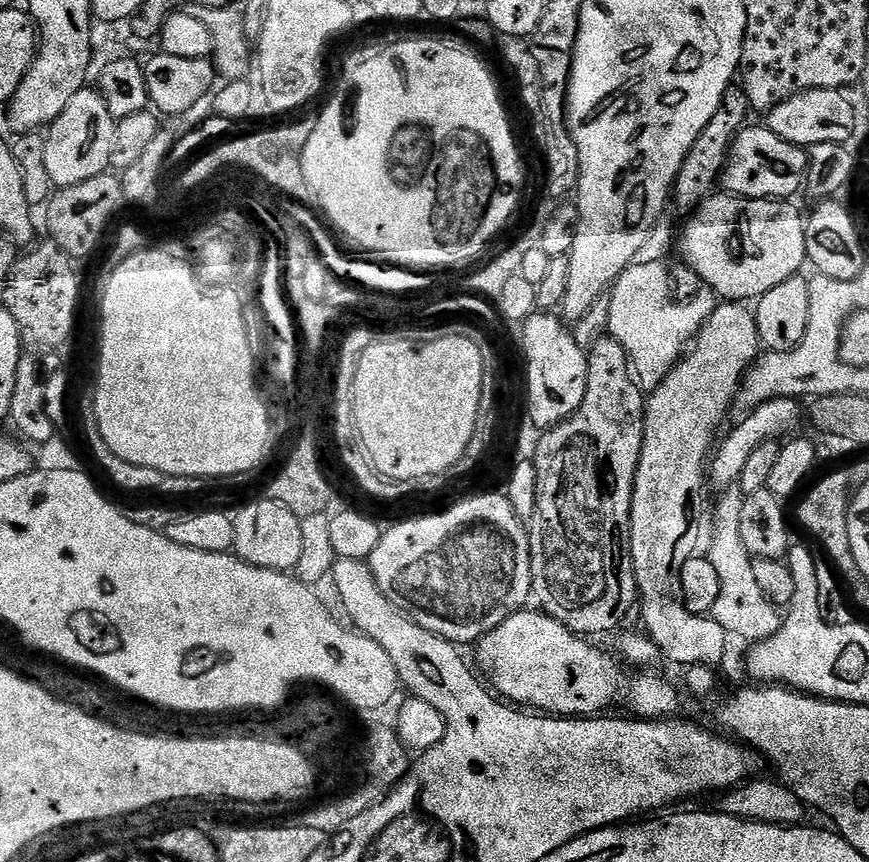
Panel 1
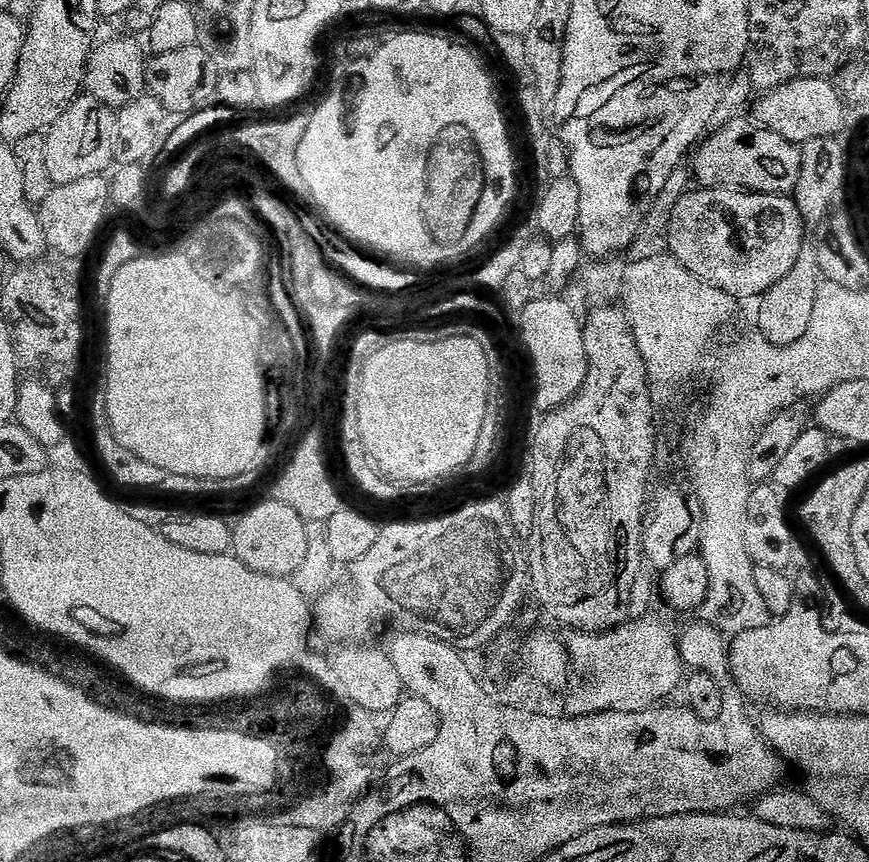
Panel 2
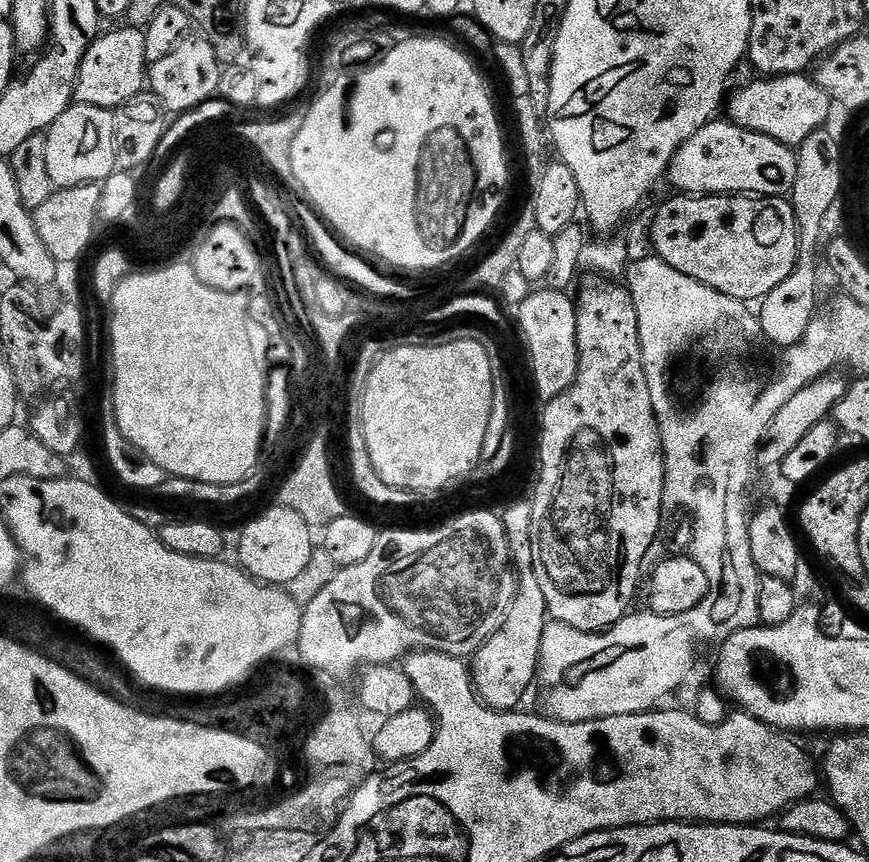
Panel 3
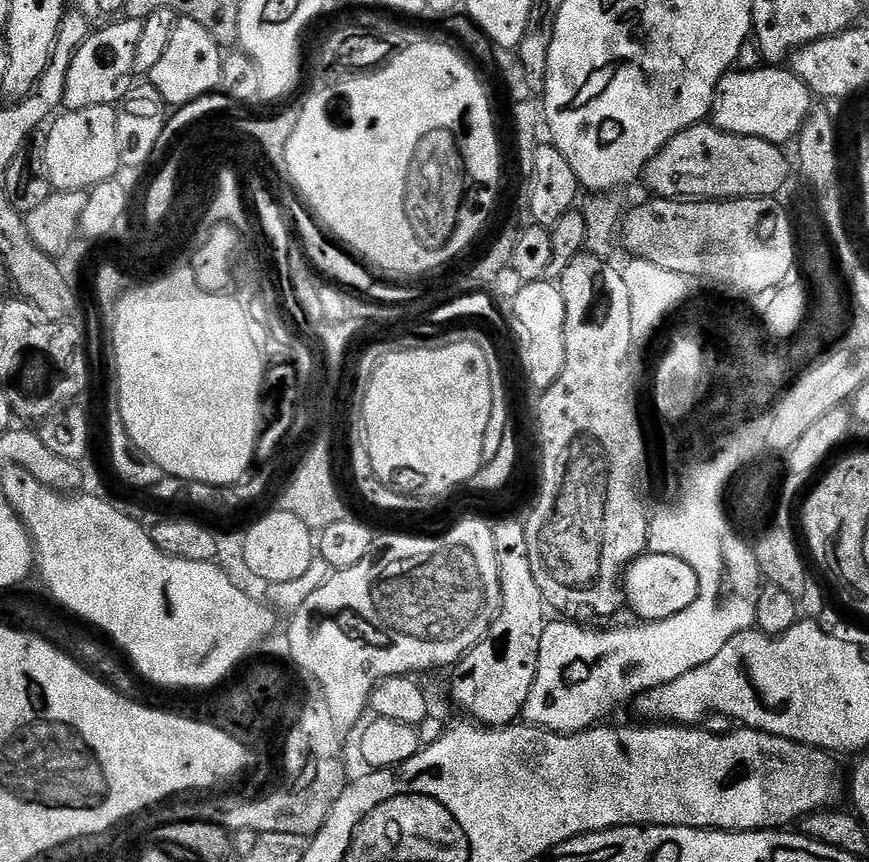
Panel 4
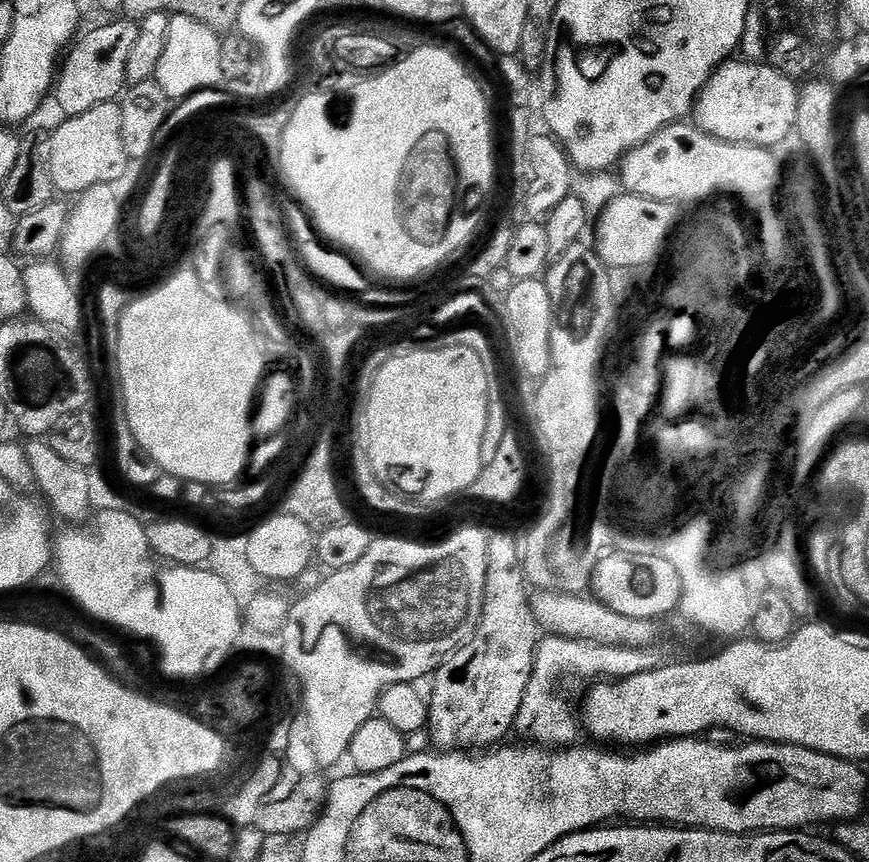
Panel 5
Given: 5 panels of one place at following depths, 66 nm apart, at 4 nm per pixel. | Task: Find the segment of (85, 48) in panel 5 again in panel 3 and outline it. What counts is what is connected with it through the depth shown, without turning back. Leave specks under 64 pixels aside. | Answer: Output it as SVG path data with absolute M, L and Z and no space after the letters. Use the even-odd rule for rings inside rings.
M123 27L113 32L105 31L88 45L78 70L75 103L115 110L145 91L146 73L150 68L146 58L146 38L139 28Z

